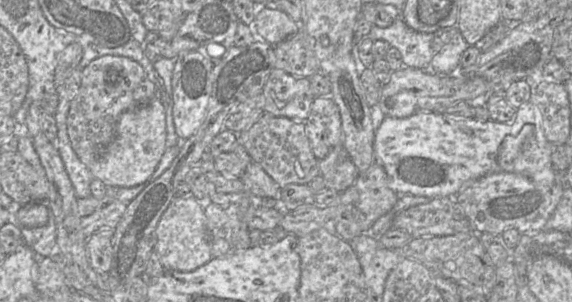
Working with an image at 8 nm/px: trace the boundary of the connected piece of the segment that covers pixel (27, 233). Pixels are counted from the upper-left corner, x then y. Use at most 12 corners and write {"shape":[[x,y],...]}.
{"shape":[[54,217],[42,227],[20,228],[35,255],[60,254]]}

